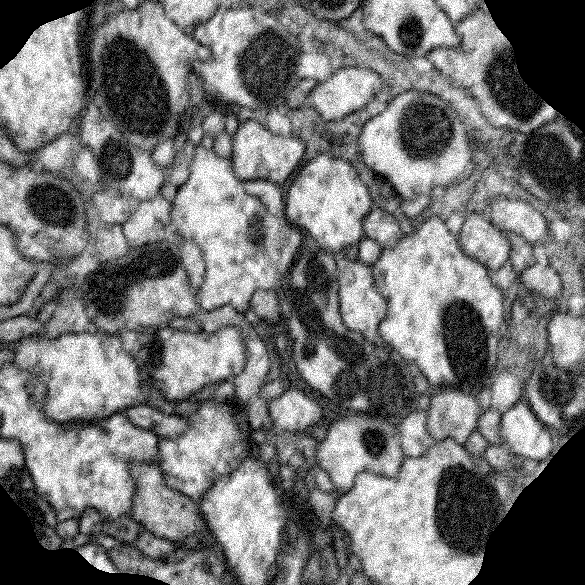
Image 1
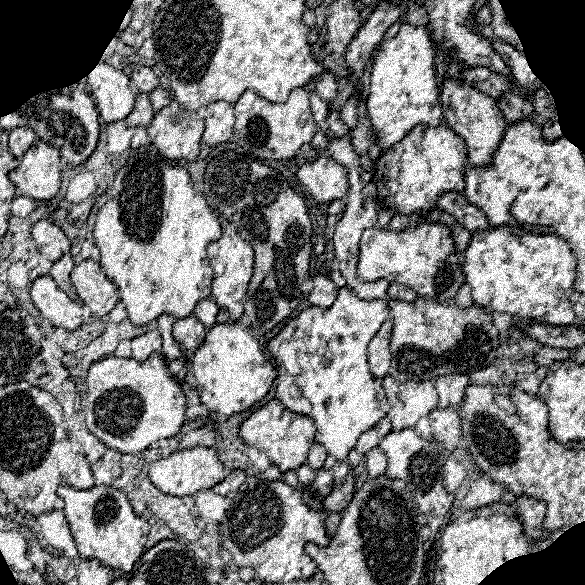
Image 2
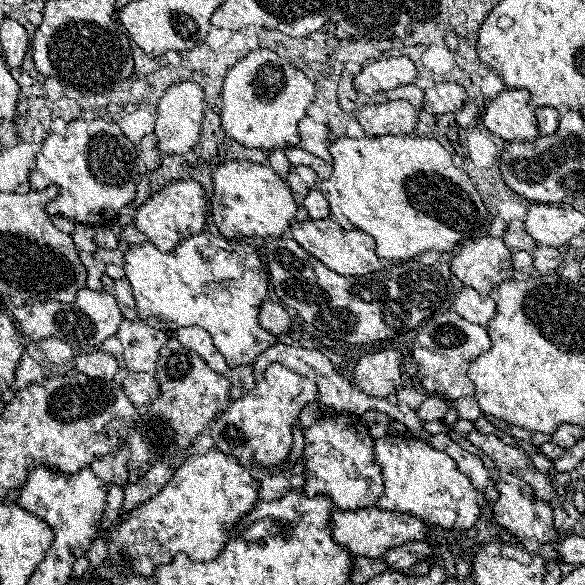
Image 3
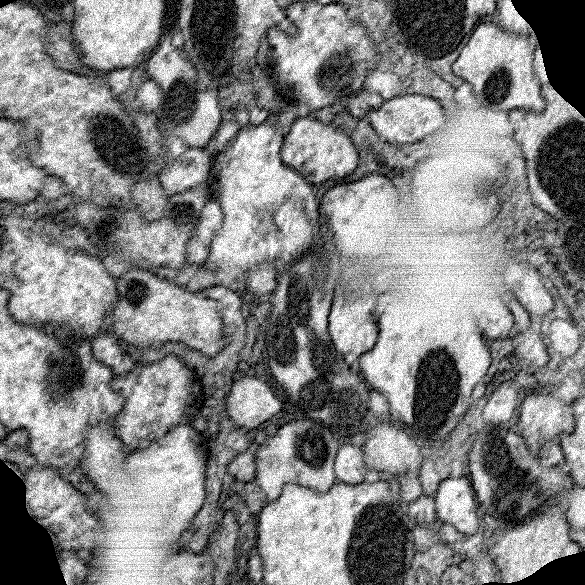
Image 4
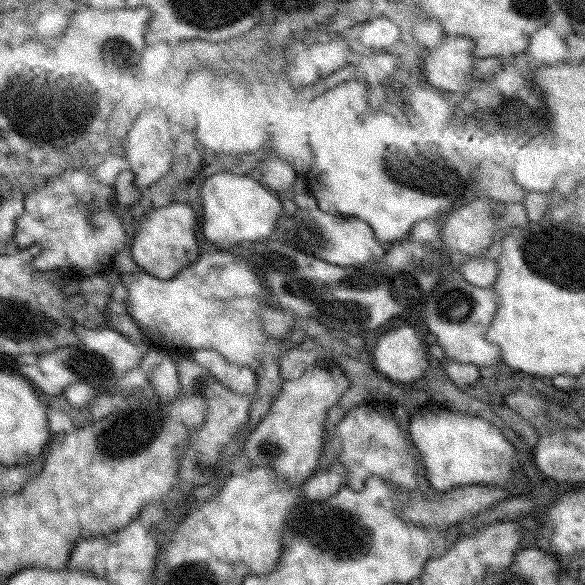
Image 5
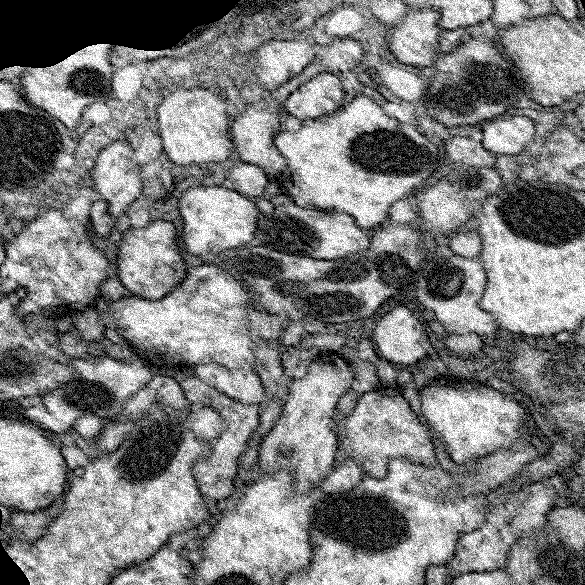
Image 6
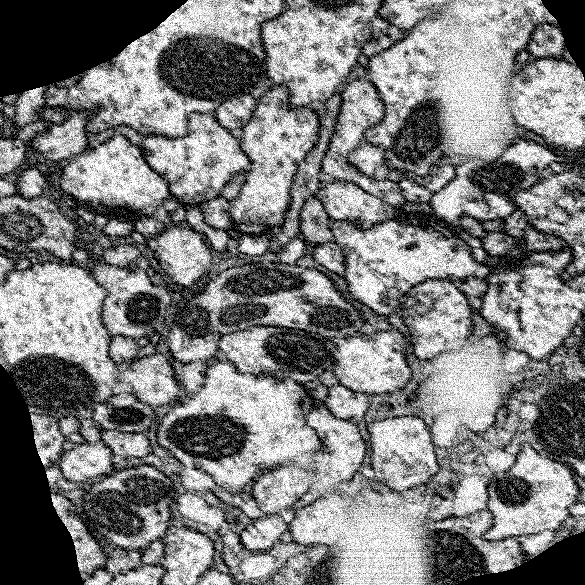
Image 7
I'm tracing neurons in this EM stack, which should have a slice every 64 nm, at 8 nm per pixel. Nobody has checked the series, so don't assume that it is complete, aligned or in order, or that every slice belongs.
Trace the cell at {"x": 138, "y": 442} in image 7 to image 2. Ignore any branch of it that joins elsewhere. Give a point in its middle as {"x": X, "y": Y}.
{"x": 142, "y": 113}

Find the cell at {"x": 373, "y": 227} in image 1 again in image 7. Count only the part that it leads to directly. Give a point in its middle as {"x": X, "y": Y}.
{"x": 350, "y": 406}

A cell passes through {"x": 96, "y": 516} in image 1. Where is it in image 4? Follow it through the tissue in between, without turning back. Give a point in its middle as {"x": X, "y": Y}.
{"x": 19, "y": 439}

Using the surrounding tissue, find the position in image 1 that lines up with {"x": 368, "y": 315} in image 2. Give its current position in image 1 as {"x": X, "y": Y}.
{"x": 213, "y": 293}

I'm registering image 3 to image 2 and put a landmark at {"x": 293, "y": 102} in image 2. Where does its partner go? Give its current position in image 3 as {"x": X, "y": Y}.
{"x": 462, "y": 380}

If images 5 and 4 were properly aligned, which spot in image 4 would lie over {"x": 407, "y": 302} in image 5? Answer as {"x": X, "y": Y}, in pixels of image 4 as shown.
{"x": 305, "y": 399}

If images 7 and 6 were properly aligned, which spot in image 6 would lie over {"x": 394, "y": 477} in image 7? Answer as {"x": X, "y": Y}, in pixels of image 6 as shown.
{"x": 202, "y": 102}

